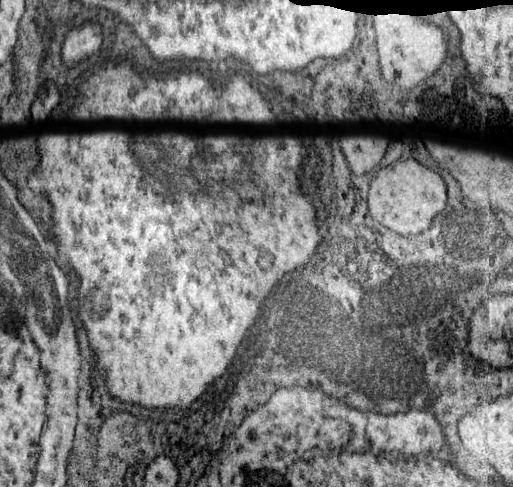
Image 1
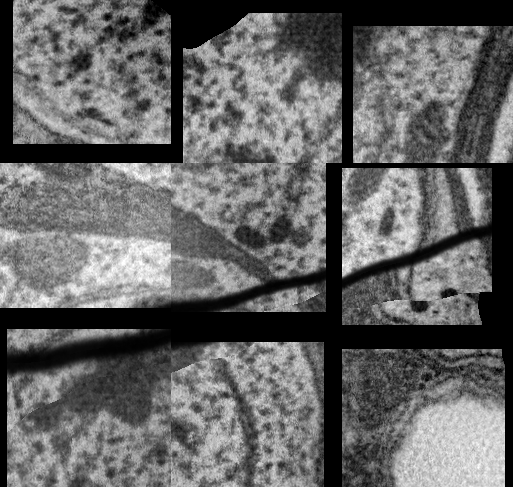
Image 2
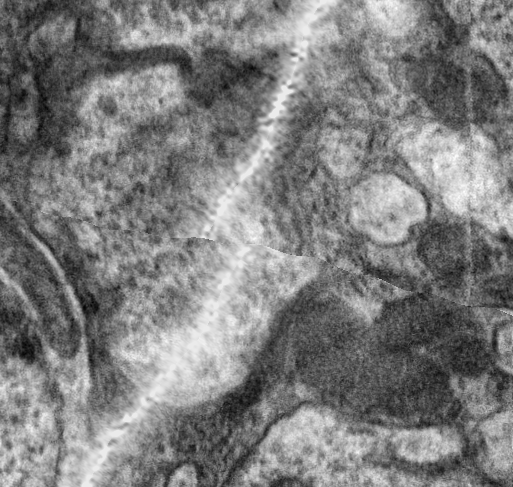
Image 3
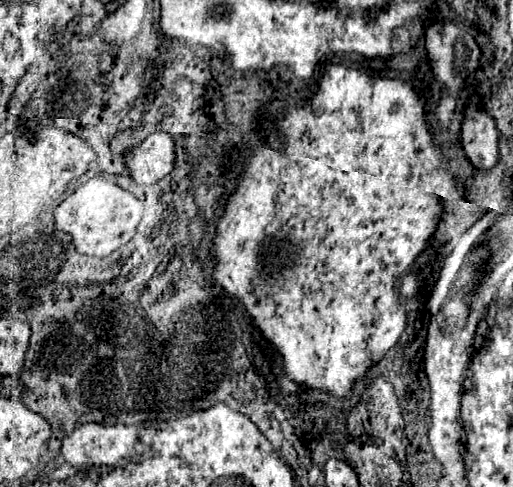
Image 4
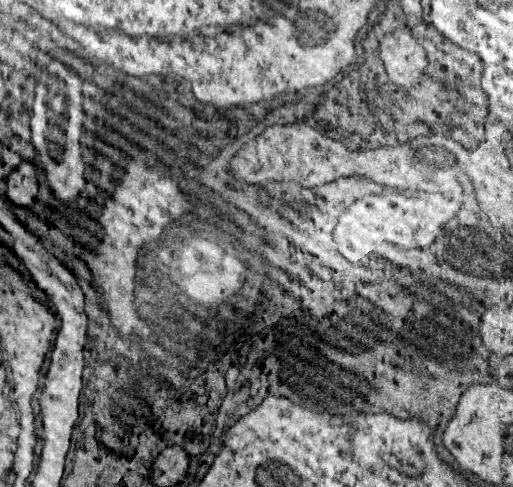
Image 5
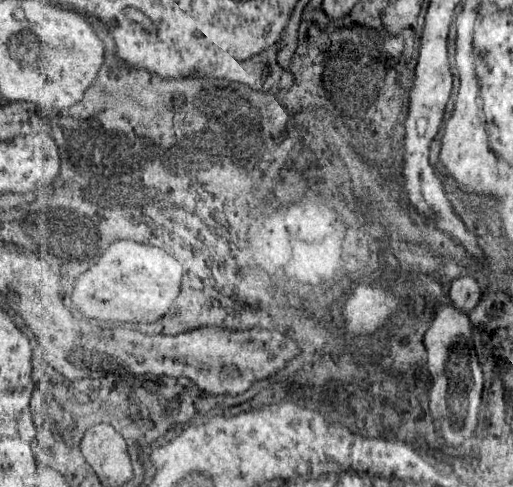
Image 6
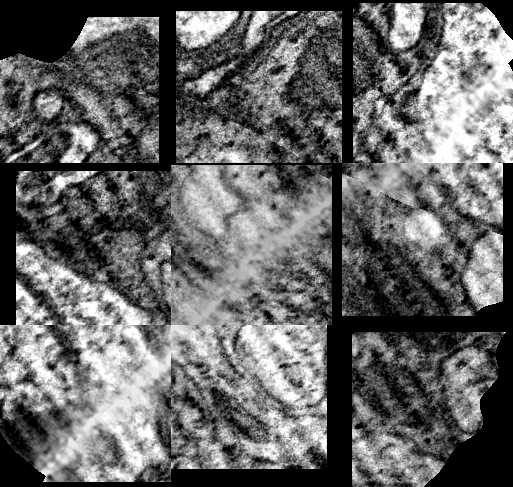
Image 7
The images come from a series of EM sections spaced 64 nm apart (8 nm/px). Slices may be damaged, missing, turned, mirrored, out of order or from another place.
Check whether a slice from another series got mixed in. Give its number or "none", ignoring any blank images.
2

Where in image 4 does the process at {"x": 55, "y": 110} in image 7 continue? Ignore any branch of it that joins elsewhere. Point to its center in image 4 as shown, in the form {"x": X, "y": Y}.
{"x": 480, "y": 137}

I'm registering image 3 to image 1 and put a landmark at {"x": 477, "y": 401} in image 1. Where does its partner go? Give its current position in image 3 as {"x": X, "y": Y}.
{"x": 501, "y": 409}

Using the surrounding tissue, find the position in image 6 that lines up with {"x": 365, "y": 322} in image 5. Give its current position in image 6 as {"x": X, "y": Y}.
{"x": 176, "y": 167}

